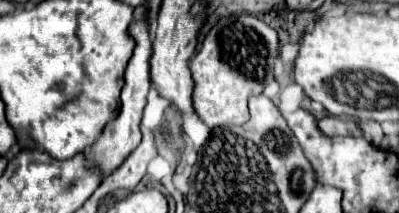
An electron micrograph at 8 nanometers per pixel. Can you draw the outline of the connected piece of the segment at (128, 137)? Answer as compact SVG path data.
M142 16L140 20L134 20L132 26L130 26L130 36L134 38L136 42L136 48L134 48L134 54L128 62L128 68L126 68L126 84L122 88L122 104L120 104L120 110L116 114L114 120L110 120L100 138L94 142L92 150L88 152L88 158L100 168L100 172L104 176L108 176L112 170L116 170L116 166L120 166L124 162L124 158L140 144L140 118L142 118L142 110L144 110L144 104L146 104L146 96L148 96L148 90L150 90L150 56L152 56L152 36L150 36L150 22L146 22L146 16Z

